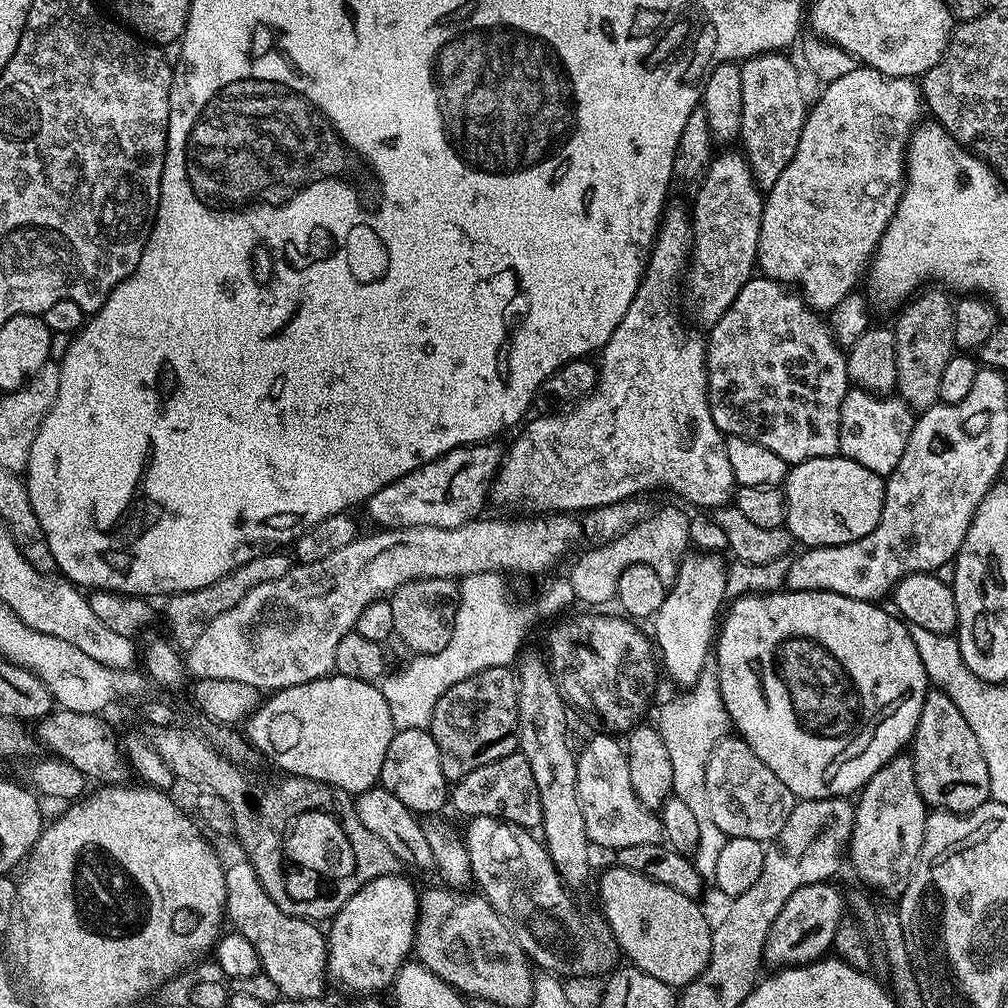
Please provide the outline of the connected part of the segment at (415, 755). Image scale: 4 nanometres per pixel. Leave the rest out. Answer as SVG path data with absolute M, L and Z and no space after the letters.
M402 729L386 750L386 762L382 762L380 784L402 802L411 812L436 814L449 803L450 781L442 774L442 758L438 754L438 742L434 742L431 731Z

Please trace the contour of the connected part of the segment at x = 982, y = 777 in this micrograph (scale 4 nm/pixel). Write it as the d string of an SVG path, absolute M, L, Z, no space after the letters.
M930 690L926 694L916 734L910 741L910 755L916 785L929 809L963 814L989 803L990 770L986 770L982 746L946 693Z

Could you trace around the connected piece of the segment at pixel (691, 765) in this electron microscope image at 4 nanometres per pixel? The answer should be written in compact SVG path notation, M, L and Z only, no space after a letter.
M715 675L701 676L700 681L691 685L687 692L690 693L684 699L672 700L661 710L658 727L662 742L666 742L666 750L670 753L670 767L674 770L673 793L682 798L686 806L690 806L697 819L699 844L692 853L694 868L703 881L712 882L716 879L719 855L728 837L715 825L710 813L710 802L706 802L706 766L712 747L729 735L730 721Z

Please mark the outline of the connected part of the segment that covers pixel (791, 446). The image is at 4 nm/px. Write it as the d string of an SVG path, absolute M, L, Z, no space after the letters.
M763 274L748 280L746 286L738 290L738 298L730 302L726 314L722 314L722 318L718 318L718 322L711 325L706 336L706 343L708 346L708 401L714 418L714 426L718 426L718 430L723 432L725 437L737 436L754 442L758 446L766 446L766 450L774 450L774 454L778 454L778 458L782 458L790 466L801 464L802 461L810 458L834 456L839 453L840 411L850 387L848 361L841 345L837 344L835 336L832 335L829 321L821 313L813 310L799 291L780 283L779 280L769 280Z

